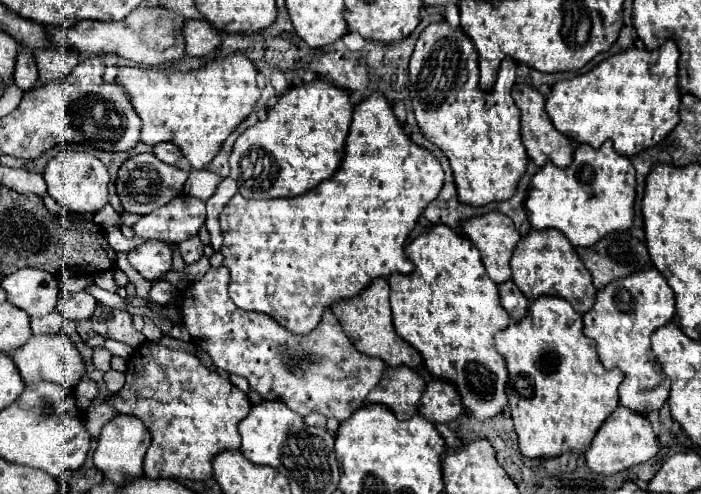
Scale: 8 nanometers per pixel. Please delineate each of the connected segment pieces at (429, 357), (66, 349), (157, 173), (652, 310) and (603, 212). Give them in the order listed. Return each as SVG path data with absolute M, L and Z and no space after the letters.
M434 224L424 234L416 236L406 248L406 256L414 264L410 274L394 272L388 276L390 284L390 304L394 328L400 338L412 344L426 364L426 368L440 380L450 380L456 384L464 408L478 420L492 418L504 410L506 400L506 362L494 348L494 334L510 324L508 312L504 312L498 296L498 286L484 272L478 248L462 234L454 232L446 224Z
M62 332L30 336L30 340L24 346L14 350L12 360L18 366L22 380L26 380L26 384L32 384L36 380L52 380L52 382L64 384L64 388L74 388L84 372L82 358L80 358L74 342L68 336L64 336Z
M152 152L146 154L136 154L132 158L128 158L120 170L118 170L118 178L116 178L116 192L120 196L122 208L124 212L134 212L134 214L150 214L156 208L168 204L172 198L182 194L184 182L188 178L188 172L176 168L176 166L168 166L162 160L158 160Z
M646 268L624 278L616 278L598 290L594 306L582 316L584 336L594 342L602 364L606 368L620 368L624 380L618 388L622 406L636 412L660 410L670 392L670 380L662 374L652 348L650 334L668 324L674 316L674 292L668 288L666 278L656 268Z
M604 142L600 148L580 144L574 150L574 160L568 168L556 168L554 164L544 164L538 168L530 182L530 192L526 198L526 214L536 230L558 228L574 246L592 246L608 232L624 232L632 226L634 218L634 198L636 198L636 172L632 162L612 148L612 142Z

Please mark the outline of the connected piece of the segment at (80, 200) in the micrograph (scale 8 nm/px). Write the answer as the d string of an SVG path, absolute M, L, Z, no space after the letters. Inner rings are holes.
M64 148L44 168L48 192L70 212L98 212L108 202L108 170L90 152Z

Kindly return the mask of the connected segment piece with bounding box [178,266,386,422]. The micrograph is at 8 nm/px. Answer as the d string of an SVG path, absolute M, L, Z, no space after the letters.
M218 266L210 268L198 282L192 282L186 290L180 292L178 304L182 306L182 324L190 332L194 344L210 354L216 368L222 368L230 374L244 376L250 384L250 390L258 392L264 400L278 400L284 402L290 410L298 412L300 416L308 416L318 412L326 418L346 420L352 410L362 408L364 400L370 390L378 386L386 364L380 358L368 358L354 348L354 344L344 334L340 322L332 314L330 308L324 310L320 324L310 334L292 334L284 326L276 324L272 316L262 312L250 312L238 308L228 296L228 268Z

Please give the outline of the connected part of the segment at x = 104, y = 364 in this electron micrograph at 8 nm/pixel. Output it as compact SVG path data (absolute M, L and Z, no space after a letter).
M94 348L94 356L92 356L92 362L98 370L102 372L108 372L110 370L110 358L112 354L106 350L106 348Z

